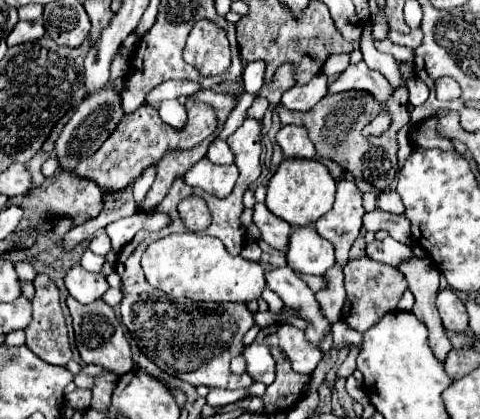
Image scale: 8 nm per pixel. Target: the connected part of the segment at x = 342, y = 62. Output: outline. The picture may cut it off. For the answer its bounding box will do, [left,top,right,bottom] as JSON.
[323,55,349,77]

